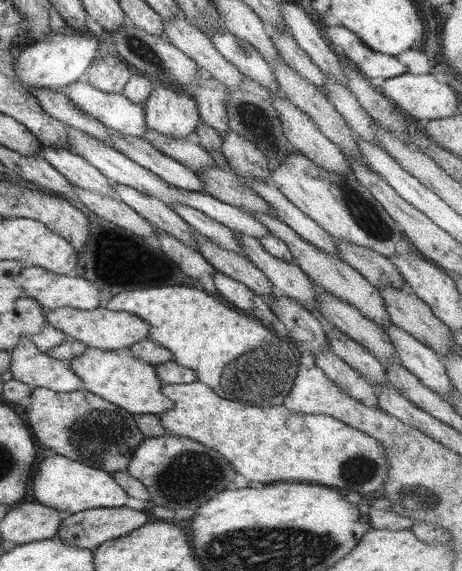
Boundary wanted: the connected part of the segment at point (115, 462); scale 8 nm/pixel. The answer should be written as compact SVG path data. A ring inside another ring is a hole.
M32 388L32 402L26 406L28 426L35 439L58 455L95 468L115 472L126 470L136 448L146 437L138 429L132 413L86 390L58 393L48 388Z

